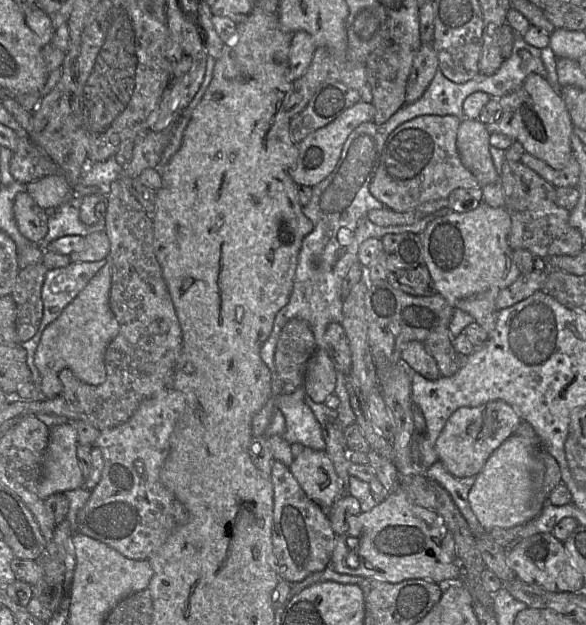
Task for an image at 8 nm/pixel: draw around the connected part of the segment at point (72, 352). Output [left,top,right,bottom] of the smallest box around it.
[34,262,119,398]

